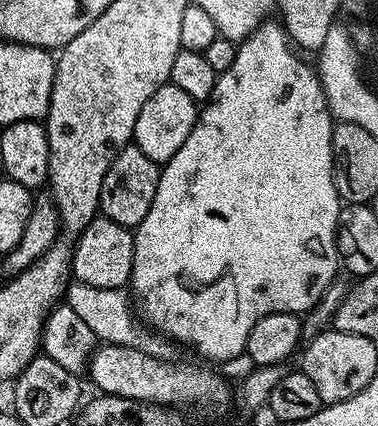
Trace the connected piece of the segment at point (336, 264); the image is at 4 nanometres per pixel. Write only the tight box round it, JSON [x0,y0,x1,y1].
[129,19,341,361]

